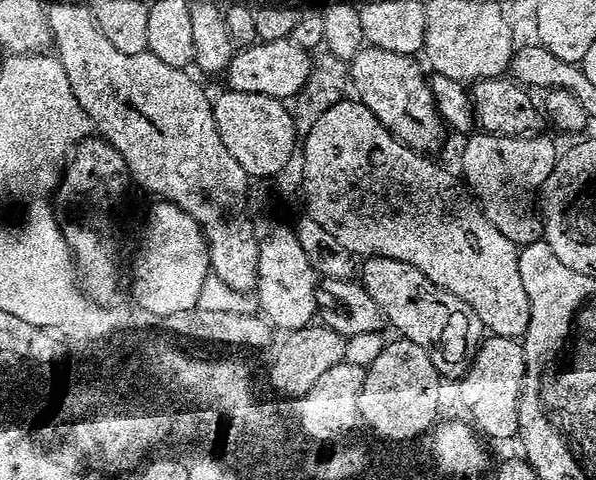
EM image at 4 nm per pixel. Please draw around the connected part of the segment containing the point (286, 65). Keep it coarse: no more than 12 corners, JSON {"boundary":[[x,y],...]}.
{"boundary":[[290,37],[232,54],[232,91],[287,101],[310,75],[308,48]]}

